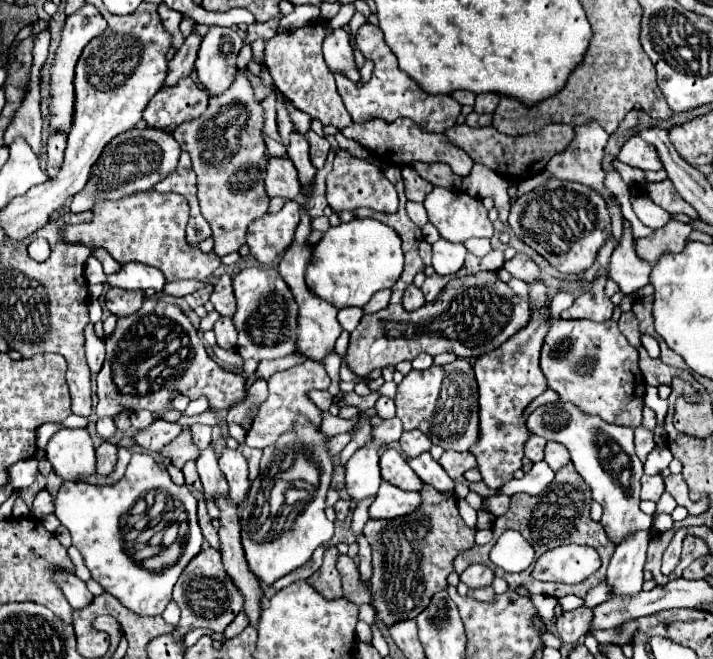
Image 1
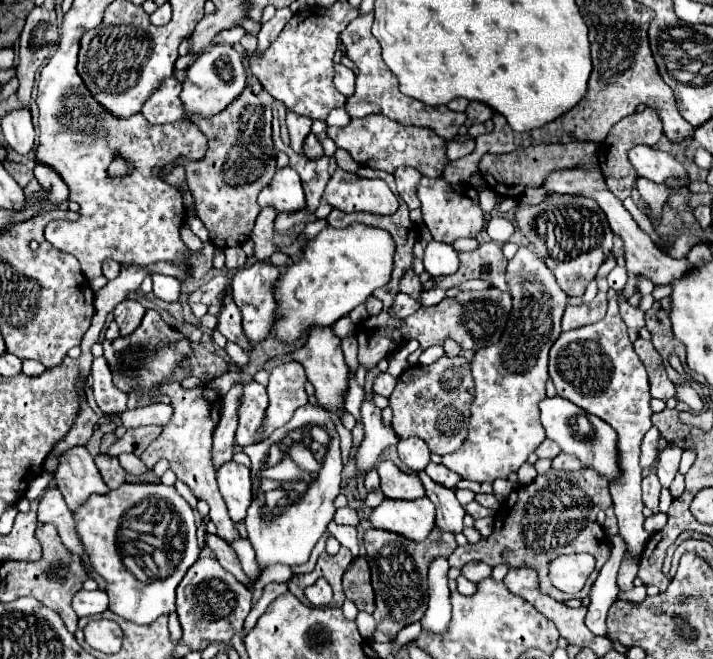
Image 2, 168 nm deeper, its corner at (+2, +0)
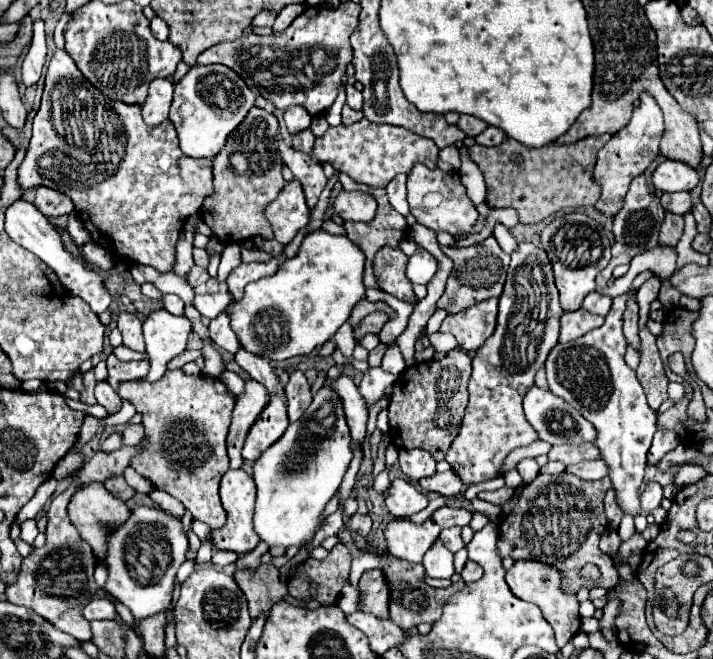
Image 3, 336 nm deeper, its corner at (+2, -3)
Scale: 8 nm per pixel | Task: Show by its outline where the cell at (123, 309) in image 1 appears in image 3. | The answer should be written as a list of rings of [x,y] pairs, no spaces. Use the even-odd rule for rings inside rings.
[[[132,313],[118,315],[118,329],[124,337],[124,345],[134,351],[144,351],[144,337],[142,337],[142,321]]]

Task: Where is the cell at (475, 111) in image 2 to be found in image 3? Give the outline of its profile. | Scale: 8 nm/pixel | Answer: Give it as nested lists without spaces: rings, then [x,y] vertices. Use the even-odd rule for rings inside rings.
[[[460,115],[460,121],[458,121],[458,127],[468,135],[468,137],[476,137],[480,135],[488,125],[484,121],[478,121],[476,117],[470,117],[470,115]]]

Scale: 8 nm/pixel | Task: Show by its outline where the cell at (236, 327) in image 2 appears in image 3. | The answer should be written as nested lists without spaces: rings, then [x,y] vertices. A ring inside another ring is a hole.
[[[240,349],[234,359],[236,359],[236,363],[238,363],[252,379],[256,379],[258,383],[262,383],[270,393],[284,395],[284,387],[280,385],[278,375],[274,373],[270,361],[266,361],[264,357],[254,357],[252,353],[246,353],[244,349]]]

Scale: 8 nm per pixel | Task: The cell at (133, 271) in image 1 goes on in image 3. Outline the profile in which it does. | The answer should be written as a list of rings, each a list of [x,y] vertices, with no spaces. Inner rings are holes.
[[[164,295],[164,309],[172,315],[184,315],[184,301],[178,295]]]

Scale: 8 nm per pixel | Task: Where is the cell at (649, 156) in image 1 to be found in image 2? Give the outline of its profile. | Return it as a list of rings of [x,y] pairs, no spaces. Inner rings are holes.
[[[634,146],[634,150],[628,152],[628,160],[638,172],[638,176],[644,176],[658,184],[662,184],[668,176],[686,176],[684,166],[672,154],[658,148]]]

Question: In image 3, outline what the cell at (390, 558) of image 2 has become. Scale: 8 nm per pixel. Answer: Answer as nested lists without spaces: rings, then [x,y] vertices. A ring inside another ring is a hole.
[[[390,553],[382,555],[382,563],[386,579],[390,581],[390,611],[392,611],[392,621],[402,625],[402,629],[414,629],[420,623],[428,621],[434,623],[438,621],[438,617],[442,615],[442,607],[446,603],[446,599],[452,595],[448,589],[434,589],[426,583],[422,583],[424,577],[424,567],[422,565],[414,565],[414,563],[406,563],[406,561],[398,561],[396,557],[390,557]]]

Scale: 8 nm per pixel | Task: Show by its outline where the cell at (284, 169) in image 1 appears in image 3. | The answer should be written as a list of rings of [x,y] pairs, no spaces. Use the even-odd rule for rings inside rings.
[[[298,181],[286,183],[274,205],[266,207],[266,217],[272,223],[274,237],[280,245],[288,245],[294,235],[310,223],[310,209],[306,205],[302,185]]]

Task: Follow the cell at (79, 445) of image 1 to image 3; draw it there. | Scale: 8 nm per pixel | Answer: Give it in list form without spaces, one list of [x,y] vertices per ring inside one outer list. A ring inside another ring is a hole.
[[[84,485],[70,501],[68,505],[68,515],[74,521],[74,527],[82,533],[82,539],[94,549],[94,555],[98,559],[106,559],[106,543],[108,543],[108,535],[110,531],[114,531],[116,527],[120,527],[124,521],[128,521],[130,517],[130,509],[126,507],[124,501],[118,501],[116,497],[112,497],[104,485]]]

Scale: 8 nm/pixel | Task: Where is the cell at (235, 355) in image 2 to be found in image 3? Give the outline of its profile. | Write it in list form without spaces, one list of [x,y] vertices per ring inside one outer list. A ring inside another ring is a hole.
[[[250,379],[246,381],[246,393],[236,397],[238,405],[234,407],[232,413],[232,425],[228,433],[228,457],[230,457],[230,469],[240,469],[244,459],[242,459],[242,445],[244,439],[250,431],[250,427],[256,423],[260,413],[270,401],[270,393],[258,385],[258,381]]]

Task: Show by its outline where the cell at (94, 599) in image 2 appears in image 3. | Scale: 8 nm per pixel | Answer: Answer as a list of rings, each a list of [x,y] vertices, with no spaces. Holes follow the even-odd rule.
[[[94,599],[94,601],[90,601],[86,605],[84,617],[88,621],[94,621],[94,619],[114,619],[116,617],[116,609],[114,609],[114,605],[108,599]]]

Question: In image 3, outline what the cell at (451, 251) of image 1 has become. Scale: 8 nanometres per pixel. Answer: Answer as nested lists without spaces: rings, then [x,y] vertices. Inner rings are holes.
[[[420,249],[420,251],[416,251],[412,257],[408,257],[406,277],[408,277],[408,281],[414,283],[414,285],[416,285],[416,283],[428,283],[428,281],[434,277],[436,269],[438,269],[436,259],[434,259],[428,251]]]

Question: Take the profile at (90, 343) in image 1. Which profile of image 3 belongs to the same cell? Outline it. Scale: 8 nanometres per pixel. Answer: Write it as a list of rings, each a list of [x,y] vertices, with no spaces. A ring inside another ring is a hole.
[[[102,381],[102,383],[96,385],[96,399],[108,411],[108,415],[118,413],[120,407],[122,407],[122,399],[118,397],[118,393],[106,381]]]

